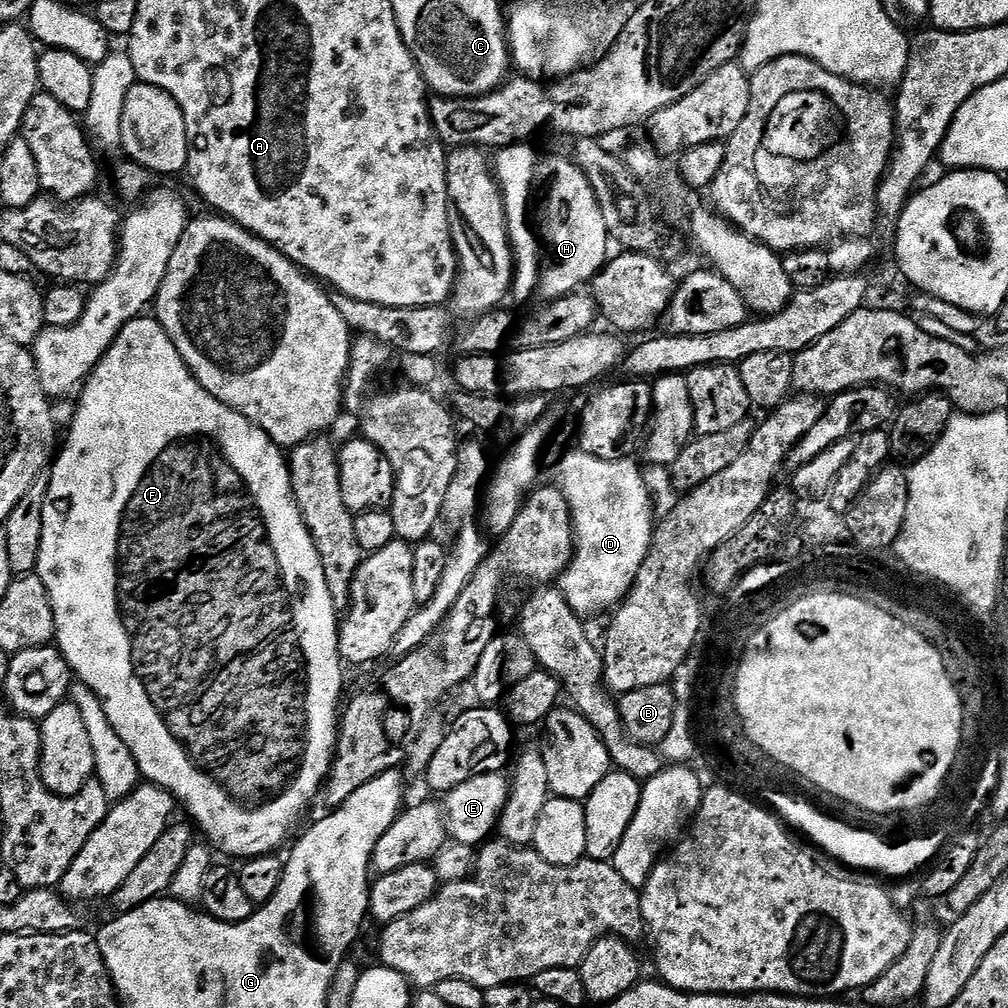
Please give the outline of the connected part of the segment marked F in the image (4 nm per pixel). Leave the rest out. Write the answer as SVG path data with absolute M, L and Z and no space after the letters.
M145 314L145 315L143 315L143 316L141 316L141 317L139 317L139 318L137 318L137 319L135 319L135 320L132 320L132 321L131 321L131 322L130 322L130 323L129 323L129 324L127 324L127 325L126 325L126 326L125 326L125 328L123 328L123 329L121 329L121 331L120 331L120 332L119 332L119 333L118 333L118 335L116 335L116 340L115 340L115 341L113 341L113 343L112 343L112 345L111 345L111 346L110 346L110 347L108 347L108 352L107 352L107 353L105 353L105 355L104 355L104 357L102 357L102 359L101 359L101 360L100 360L100 361L99 361L99 362L98 362L98 366L97 366L97 367L96 367L96 369L95 369L95 370L93 370L93 371L92 371L92 373L90 373L90 375L88 375L88 378L87 378L87 380L85 380L85 381L84 381L84 383L83 383L83 385L82 385L82 387L81 387L81 388L80 388L80 389L79 389L79 392L78 392L78 397L79 397L79 396L80 396L80 405L78 405L78 406L77 406L77 408L76 408L76 413L74 413L74 414L73 414L73 416L72 416L72 425L70 425L70 426L69 426L69 428L68 428L68 437L66 437L66 438L65 438L65 440L64 440L64 449L62 449L62 450L61 450L61 452L60 452L60 453L58 453L58 454L57 454L57 456L56 456L56 453L55 453L55 456L54 456L54 463L53 463L53 464L52 464L52 465L51 465L51 468L52 468L52 467L53 467L53 468L52 468L52 476L51 476L51 475L49 475L49 476L48 476L48 477L47 477L47 481L48 481L48 493L47 493L47 494L46 494L46 498L45 498L45 499L44 499L44 517L43 517L43 518L42 518L42 550L41 550L41 551L40 551L40 557L39 557L39 558L38 558L38 566L37 566L37 567L36 567L36 570L35 570L35 575L37 575L37 576L39 576L39 577L40 577L40 581L42 581L42 583L43 583L43 584L44 584L44 585L45 585L45 586L46 586L46 590L47 590L47 591L48 591L48 597L49 597L49 598L50 598L50 602L51 602L51 603L52 603L52 609L53 609L53 610L54 610L54 622L55 622L55 623L56 623L56 634L55 634L55 637L54 637L54 640L55 640L55 643L56 643L56 644L57 644L57 645L58 645L58 647L59 647L59 650L60 650L60 652L61 652L61 654L62 654L62 655L63 655L63 656L64 656L64 657L65 657L65 658L66 658L66 662L67 662L67 663L68 663L68 664L69 664L69 665L70 665L70 666L71 666L71 667L72 667L72 671L73 671L73 673L74 673L74 676L75 676L75 679L76 679L76 680L77 680L77 681L79 681L79 683L81 683L81 684L84 684L84 685L85 685L85 686L86 686L86 687L88 687L88 689L89 689L89 690L90 690L90 691L91 691L91 692L92 692L92 693L93 693L93 694L94 694L94 695L95 695L95 696L97 696L97 698L98 698L98 699L99 699L99 700L100 700L100 701L101 701L101 702L102 702L102 710L106 710L106 718L110 718L110 726L114 726L114 730L118 730L118 738L122 738L122 742L126 742L126 746L127 746L127 747L128 747L128 749L129 749L129 750L130 750L130 754L134 754L134 758L135 758L135 759L136 759L136 765L138 765L138 766L139 766L139 767L140 767L140 774L141 774L141 777L143 777L143 779L144 779L144 780L145 780L145 781L147 781L147 783L150 783L150 784L157 784L157 785L158 785L158 787L160 787L160 788L165 788L165 789L166 789L166 791L168 791L168 792L170 792L170 793L172 793L172 795L173 795L173 797L175 797L175 799L176 799L176 800L177 800L177 801L179 801L179 803L180 803L180 804L181 804L181 805L182 805L182 808L185 808L185 810L186 810L186 811L188 811L188 812L189 812L189 814L190 814L190 815L192 815L192 817L190 817L190 820L191 820L191 823L192 823L192 824L193 824L193 825L195 825L195 827L196 827L196 828L197 828L197 829L198 829L198 832L199 832L199 835L200 835L200 832L201 832L201 834L202 834L202 835L204 835L204 836L205 836L205 837L204 837L204 836L201 836L201 837L203 837L203 839L204 839L204 840L205 840L205 841L207 841L207 843L208 843L208 844L209 844L209 845L211 845L211 847L212 847L212 848L213 848L213 849L215 849L215 851L216 851L216 852L217 852L217 853L219 853L219 852L218 852L218 851L220 851L220 852L225 852L225 854L226 854L226 855L228 855L228 856L240 856L240 857L239 857L239 858L251 858L251 857L253 857L253 856L267 856L267 855L269 855L269 854L272 854L272 853L275 853L275 852L276 852L276 851L277 851L277 850L280 850L280 849L276 849L276 848L280 848L280 847L282 847L282 846L283 846L283 844L284 844L284 839L286 839L286 838L287 838L287 836L288 836L288 835L290 835L290 834L291 834L291 832L292 832L292 827L294 827L294 826L295 826L295 824L296 824L296 823L298 823L298 822L299 822L299 820L300 820L300 815L302 815L302 814L303 814L303 812L304 812L304 811L306 811L306 810L307 810L307 808L308 808L308 803L310 803L310 802L311 802L311 800L313 800L313 801L315 801L315 800L316 800L316 799L317 799L317 797L319 797L319 795L320 795L320 793L321 793L321 791L322 791L322 789L323 789L323 787L324 787L324 781L325 781L325 780L327 780L327 778L328 778L328 771L330 771L330 770L331 770L331 768L332 768L332 758L333 758L333 756L335 756L335 754L336 754L336 738L337 738L337 735L338 735L338 717L339 717L339 716L340 716L340 715L341 715L341 712L342 712L342 700L341 700L341 704L340 704L340 695L342 695L342 694L343 694L343 692L344 692L344 671L346 671L346 668L345 668L345 665L344 665L344 664L343 664L343 663L342 663L342 661L341 661L341 659L340 659L340 630L339 630L339 627L338 627L338 610L337 610L337 608L336 608L336 607L335 607L335 606L334 606L334 602L333 602L333 601L332 601L332 599L331 599L331 598L330 598L330 590L326 590L326 574L322 574L322 562L321 562L321 561L320 561L320 555L319 555L319 554L318 554L318 550L317 550L317 549L316 549L316 547L315 547L315 546L314 546L314 538L313 538L313 537L312 537L312 535L311 535L311 534L310 534L310 530L309 530L309 529L308 529L308 527L307 527L307 526L306 526L306 522L305 522L305 521L304 521L304 519L303 519L303 518L302 518L302 514L301 514L301 513L300 513L300 507L298 507L298 505L296 505L296 497L295 497L295 496L293 496L293 495L292 495L292 479L291 479L291 478L290 478L290 476L289 476L289 474L288 474L288 465L287 465L287 463L286 463L286 456L285 456L285 453L284 453L284 452L283 452L283 451L282 451L282 449L281 449L281 447L280 447L280 445L278 445L278 444L276 444L276 443L275 443L275 442L274 442L274 441L273 441L273 440L271 440L271 439L270 439L270 438L269 438L269 436L267 436L267 435L266 435L266 434L265 434L265 432L263 432L263 430L262 430L262 429L261 429L261 428L259 428L259 427L258 427L258 426L254 426L254 425L253 425L253 424L252 424L252 423L251 423L251 422L249 422L249 421L248 421L248 420L247 420L247 418L245 418L245 416L243 416L243 415L242 415L242 414L238 414L238 413L237 413L237 412L235 412L235 411L234 411L234 409L233 409L233 408L227 408L227 407L226 407L226 406L225 406L225 404L224 404L224 403L222 403L222 402L221 402L221 401L220 401L220 400L215 400L215 399L214 399L214 398L213 398L213 396L212 396L212 395L211 395L211 394L210 394L210 393L209 393L209 392L208 392L208 391L206 391L206 389L204 389L204 388L203 388L203 387L202 387L202 385L200 385L200 384L199 384L199 382L197 382L197 380L196 380L196 379L195 379L195 378L193 378L193 377L192 377L192 372L191 372L191 371L190 371L190 370L189 370L189 369L188 369L188 367L187 367L187 366L186 366L186 362L185 362L185 361L184 361L184 360L183 360L183 358L181 358L181 356L180 356L180 355L179 355L179 354L178 354L178 350L177 350L177 349L176 349L176 347L175 347L175 346L174 346L174 342L173 342L173 341L172 341L172 340L171 340L171 339L170 339L170 337L168 337L168 335L167 335L167 334L166 334L166 330L165 330L165 329L164 329L164 327L163 327L163 326L162 326L162 325L160 325L160 321L159 321L159 320L157 320L157 319L155 319L155 318L153 318L153 317L152 317L152 316L151 316L151 315L148 315L148 314Z

